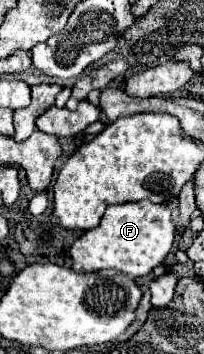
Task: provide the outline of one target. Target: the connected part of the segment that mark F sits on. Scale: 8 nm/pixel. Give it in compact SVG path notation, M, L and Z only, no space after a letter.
M138 200L138 202L126 202L126 204L114 204L106 210L102 222L98 228L92 228L84 232L70 248L70 256L74 264L82 268L82 272L98 272L102 268L116 268L132 278L136 276L148 276L170 252L172 242L176 234L176 224L172 220L172 212L164 204L154 204L150 200Z

